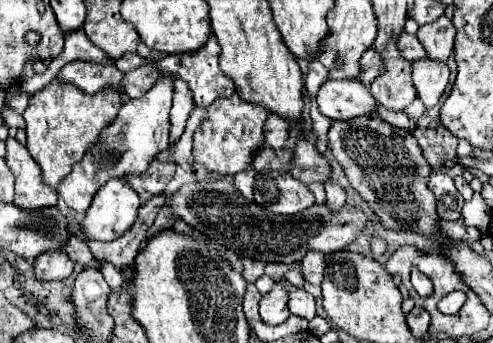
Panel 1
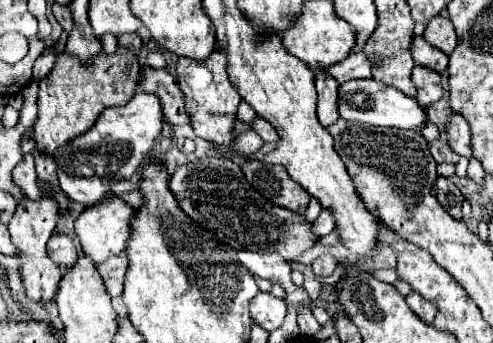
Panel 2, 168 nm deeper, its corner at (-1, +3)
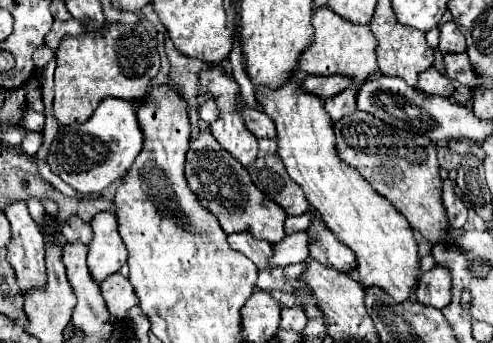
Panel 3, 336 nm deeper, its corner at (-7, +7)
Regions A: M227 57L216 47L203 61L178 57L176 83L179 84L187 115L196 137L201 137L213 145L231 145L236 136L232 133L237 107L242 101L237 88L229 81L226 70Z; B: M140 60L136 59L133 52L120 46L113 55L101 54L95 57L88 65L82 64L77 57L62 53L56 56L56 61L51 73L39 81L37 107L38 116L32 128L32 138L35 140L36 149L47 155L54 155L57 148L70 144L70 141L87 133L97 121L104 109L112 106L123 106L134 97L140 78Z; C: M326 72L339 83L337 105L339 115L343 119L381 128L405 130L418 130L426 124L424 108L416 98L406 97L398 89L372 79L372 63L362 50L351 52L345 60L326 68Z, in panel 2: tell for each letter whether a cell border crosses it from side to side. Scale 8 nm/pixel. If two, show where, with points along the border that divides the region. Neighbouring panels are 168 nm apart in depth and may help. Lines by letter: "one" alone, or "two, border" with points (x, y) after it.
A: one
B: one
C: two, border (371, 78), (346, 80), (339, 85)

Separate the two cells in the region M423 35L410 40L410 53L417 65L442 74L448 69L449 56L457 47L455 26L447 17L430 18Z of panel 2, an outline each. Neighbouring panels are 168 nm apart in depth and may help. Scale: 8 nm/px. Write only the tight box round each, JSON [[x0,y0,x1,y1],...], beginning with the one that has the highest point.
[[422,15,458,56],[410,36,449,74]]

